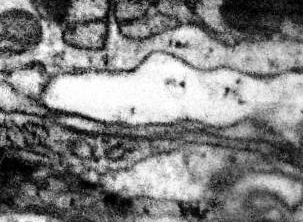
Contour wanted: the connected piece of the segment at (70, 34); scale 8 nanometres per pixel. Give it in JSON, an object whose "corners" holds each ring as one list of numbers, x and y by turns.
{"corners":[[86,22,86,24,70,24,70,28,64,32,66,42,82,48,100,48,106,38,106,22]]}

